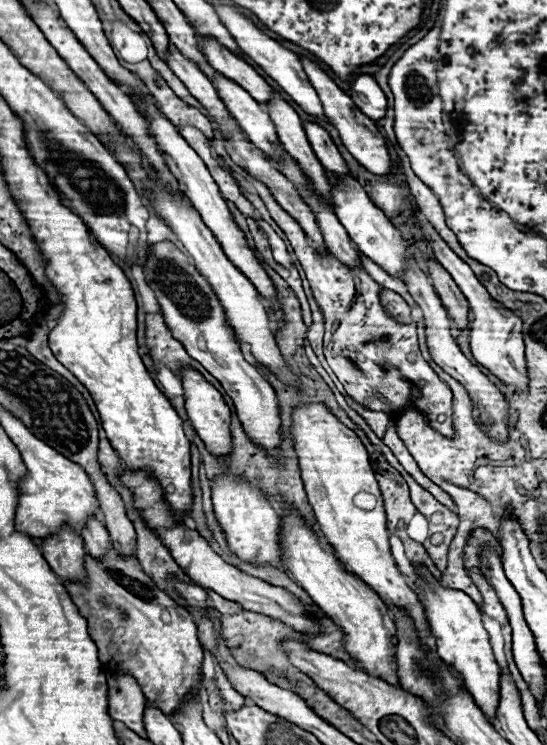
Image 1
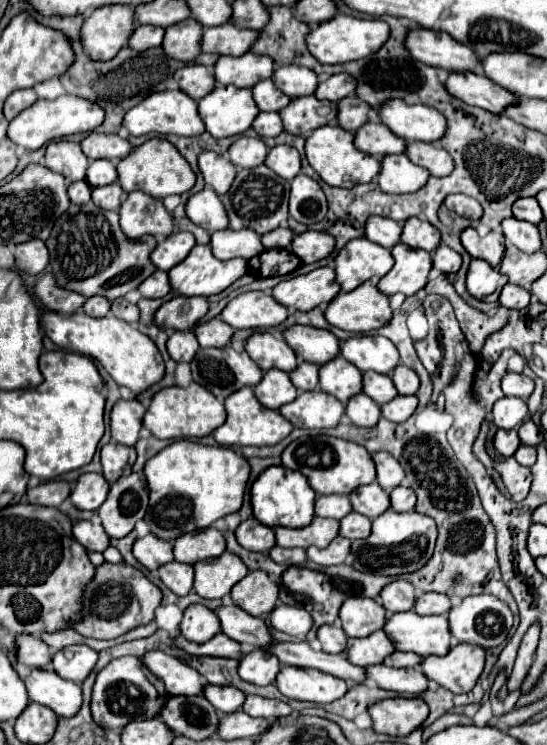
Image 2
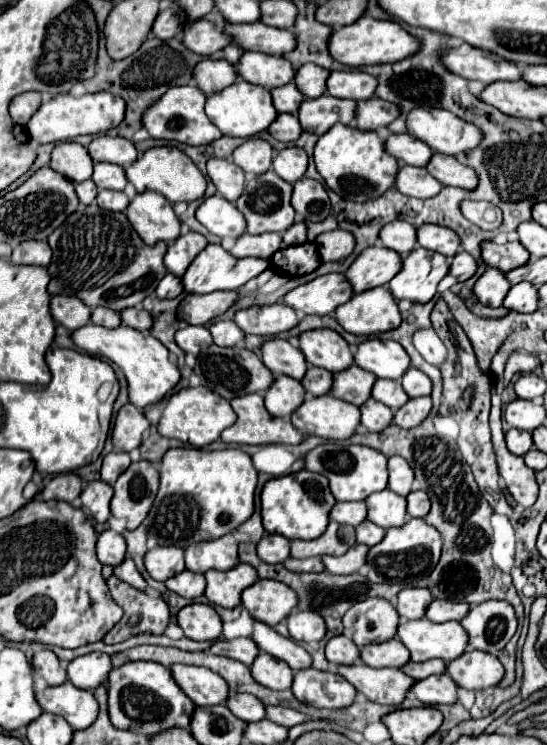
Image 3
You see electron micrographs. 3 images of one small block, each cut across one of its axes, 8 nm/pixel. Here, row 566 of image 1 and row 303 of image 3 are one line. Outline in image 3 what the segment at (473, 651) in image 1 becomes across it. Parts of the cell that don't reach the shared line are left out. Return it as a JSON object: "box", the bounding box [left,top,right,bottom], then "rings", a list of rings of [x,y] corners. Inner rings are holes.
{"box":[390,248,448,304],"rings":[[[414,248],[404,258],[402,270],[390,280],[390,292],[396,300],[426,304],[436,294],[438,282],[448,274],[448,268],[446,256],[426,248]]]}

